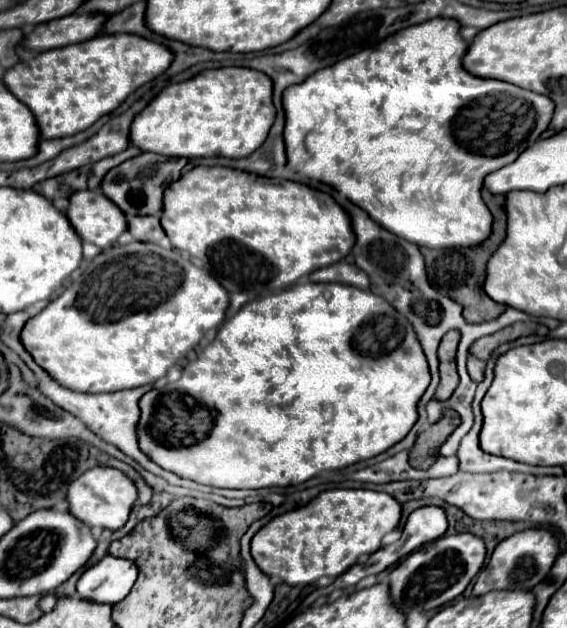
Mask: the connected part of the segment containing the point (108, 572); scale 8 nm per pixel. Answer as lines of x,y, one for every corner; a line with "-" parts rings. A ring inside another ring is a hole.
105,555
77,581
77,595
85,601
115,605
123,601
137,579
137,567
129,559

